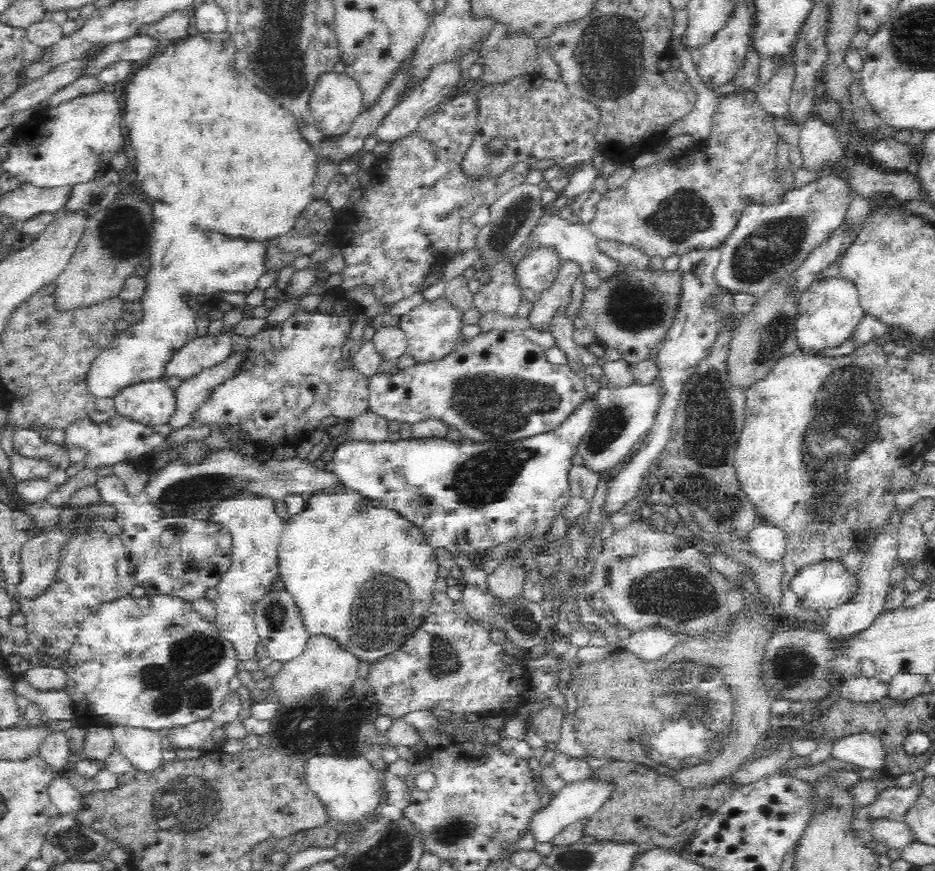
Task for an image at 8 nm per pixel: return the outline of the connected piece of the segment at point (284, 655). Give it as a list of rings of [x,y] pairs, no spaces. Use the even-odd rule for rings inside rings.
[[[270,590],[255,606],[254,622],[260,646],[266,648],[266,656],[274,662],[288,663],[304,652],[310,638],[302,624],[298,609],[285,590]]]

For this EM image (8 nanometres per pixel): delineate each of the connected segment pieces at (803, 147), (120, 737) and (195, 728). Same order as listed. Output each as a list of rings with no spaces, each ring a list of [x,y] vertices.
[[[810,114],[799,128],[799,147],[806,170],[824,172],[822,165],[835,165],[846,155],[840,148],[834,129],[818,117]]]
[[[115,726],[111,728],[115,747],[132,766],[141,771],[153,771],[163,761],[161,737],[154,730],[134,728],[131,726]]]
[[[208,718],[187,724],[186,726],[171,728],[168,731],[167,738],[170,741],[171,749],[200,749],[204,742],[212,736],[212,731],[216,728],[216,723]]]

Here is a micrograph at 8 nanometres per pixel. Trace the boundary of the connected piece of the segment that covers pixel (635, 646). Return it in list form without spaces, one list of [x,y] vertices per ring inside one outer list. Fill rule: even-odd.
[[[646,628],[617,642],[617,650],[625,650],[642,662],[655,662],[667,655],[682,638],[665,628]]]

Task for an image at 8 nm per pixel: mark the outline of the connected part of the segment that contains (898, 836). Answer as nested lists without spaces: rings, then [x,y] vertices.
[[[871,819],[869,822],[869,835],[875,843],[884,843],[890,849],[900,850],[902,846],[914,841],[914,836],[905,824],[899,819]]]

